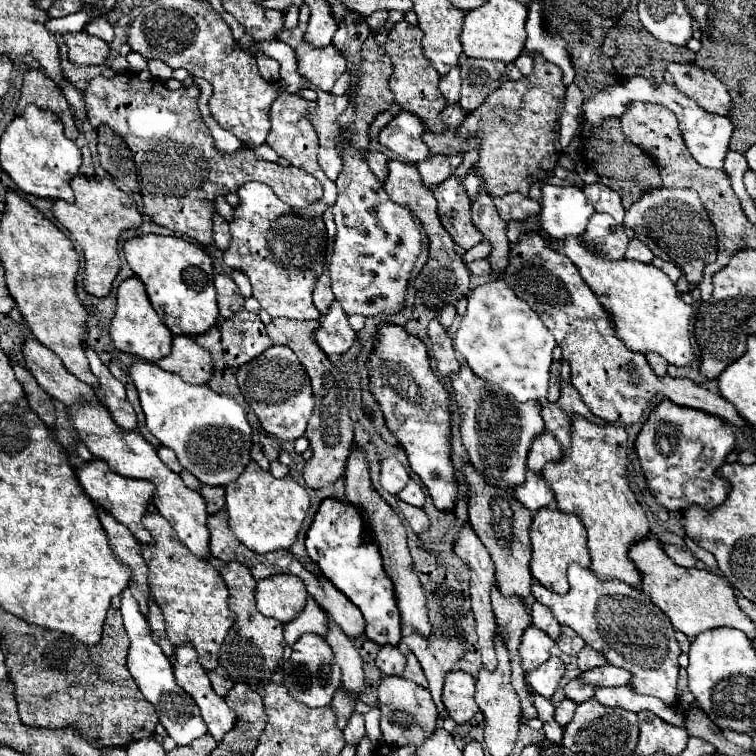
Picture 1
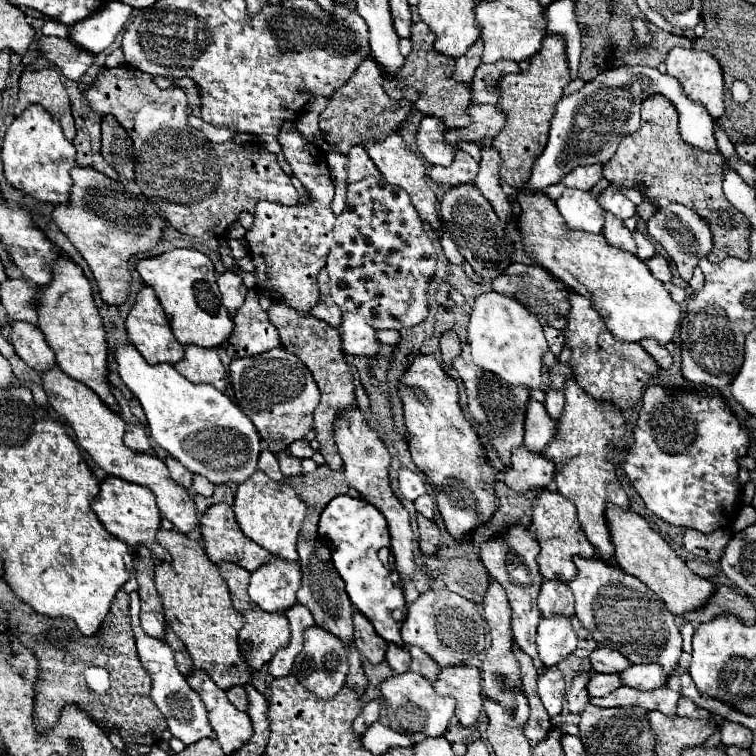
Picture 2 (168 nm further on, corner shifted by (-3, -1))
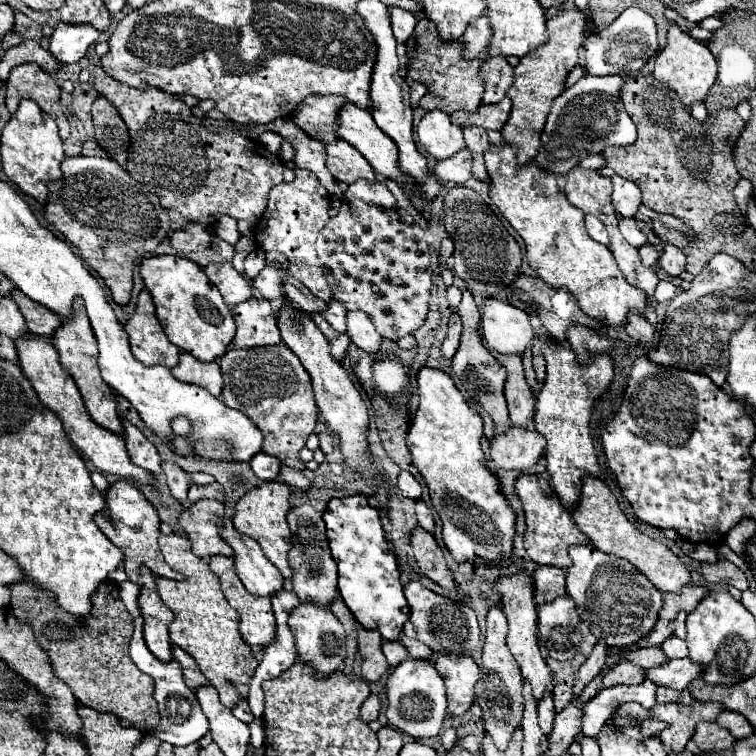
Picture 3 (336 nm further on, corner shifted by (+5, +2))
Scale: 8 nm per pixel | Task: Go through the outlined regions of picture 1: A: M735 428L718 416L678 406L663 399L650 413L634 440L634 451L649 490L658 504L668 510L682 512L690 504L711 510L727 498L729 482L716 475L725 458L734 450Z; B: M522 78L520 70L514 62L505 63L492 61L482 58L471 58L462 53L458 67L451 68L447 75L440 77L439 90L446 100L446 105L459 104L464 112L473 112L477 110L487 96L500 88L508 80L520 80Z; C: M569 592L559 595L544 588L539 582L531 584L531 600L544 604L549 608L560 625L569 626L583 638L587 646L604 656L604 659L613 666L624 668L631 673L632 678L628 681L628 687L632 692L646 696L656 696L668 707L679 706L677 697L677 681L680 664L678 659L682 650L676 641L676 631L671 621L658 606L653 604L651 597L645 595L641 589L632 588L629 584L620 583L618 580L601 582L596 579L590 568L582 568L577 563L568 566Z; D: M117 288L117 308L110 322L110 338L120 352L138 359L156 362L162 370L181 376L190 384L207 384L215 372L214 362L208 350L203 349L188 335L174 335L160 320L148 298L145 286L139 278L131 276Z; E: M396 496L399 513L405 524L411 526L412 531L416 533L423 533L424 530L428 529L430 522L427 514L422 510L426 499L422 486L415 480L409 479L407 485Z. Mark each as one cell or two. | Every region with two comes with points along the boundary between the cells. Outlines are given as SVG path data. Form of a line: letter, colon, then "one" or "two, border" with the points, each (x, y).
A: one
B: two, border (458, 67), (461, 80), (458, 103)
C: one
D: two, border (174, 335), (171, 341), (170, 352), (161, 357), (156, 363)
E: two, border (397, 497), (409, 503), (421, 508)

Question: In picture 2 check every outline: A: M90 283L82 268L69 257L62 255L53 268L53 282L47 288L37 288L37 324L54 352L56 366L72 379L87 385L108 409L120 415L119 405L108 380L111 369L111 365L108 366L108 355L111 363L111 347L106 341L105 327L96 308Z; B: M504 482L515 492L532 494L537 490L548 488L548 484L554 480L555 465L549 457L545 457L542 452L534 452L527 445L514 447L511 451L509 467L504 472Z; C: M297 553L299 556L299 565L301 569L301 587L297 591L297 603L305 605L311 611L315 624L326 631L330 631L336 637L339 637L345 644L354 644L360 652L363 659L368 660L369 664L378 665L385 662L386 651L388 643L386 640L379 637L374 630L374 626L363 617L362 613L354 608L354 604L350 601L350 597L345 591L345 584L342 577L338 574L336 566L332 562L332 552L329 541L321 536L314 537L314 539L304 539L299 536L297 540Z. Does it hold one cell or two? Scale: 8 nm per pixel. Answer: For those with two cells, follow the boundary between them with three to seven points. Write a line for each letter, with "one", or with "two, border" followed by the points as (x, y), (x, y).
A: one
B: one
C: two, border (355, 610), (352, 613), (352, 642)

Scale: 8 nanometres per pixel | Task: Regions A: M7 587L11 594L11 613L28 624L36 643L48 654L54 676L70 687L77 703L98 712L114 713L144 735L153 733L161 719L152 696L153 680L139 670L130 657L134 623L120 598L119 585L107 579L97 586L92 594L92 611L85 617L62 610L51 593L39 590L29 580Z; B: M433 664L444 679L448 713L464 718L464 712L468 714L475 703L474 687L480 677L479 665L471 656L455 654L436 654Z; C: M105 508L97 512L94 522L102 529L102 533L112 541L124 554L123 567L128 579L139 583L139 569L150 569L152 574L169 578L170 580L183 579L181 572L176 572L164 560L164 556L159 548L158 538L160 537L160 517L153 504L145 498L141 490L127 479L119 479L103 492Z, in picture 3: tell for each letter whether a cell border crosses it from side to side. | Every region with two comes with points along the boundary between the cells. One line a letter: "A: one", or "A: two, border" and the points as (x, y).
A: one
B: one
C: one

